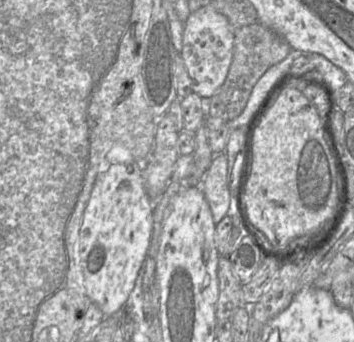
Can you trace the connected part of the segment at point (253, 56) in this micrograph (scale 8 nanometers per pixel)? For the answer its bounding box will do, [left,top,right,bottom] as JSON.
[209,22,290,122]

